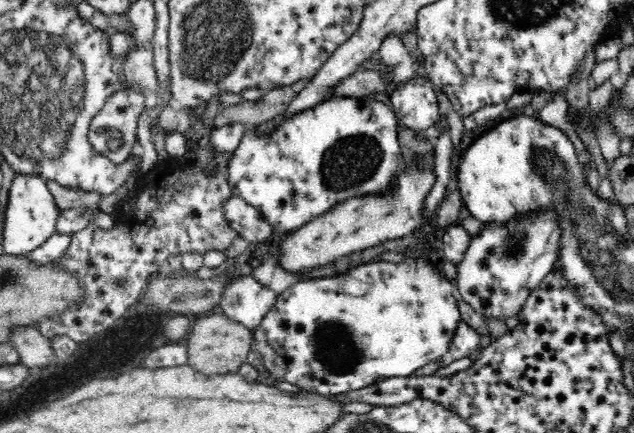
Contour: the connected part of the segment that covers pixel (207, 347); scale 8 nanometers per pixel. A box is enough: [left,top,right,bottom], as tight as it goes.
[183,312,253,376]

